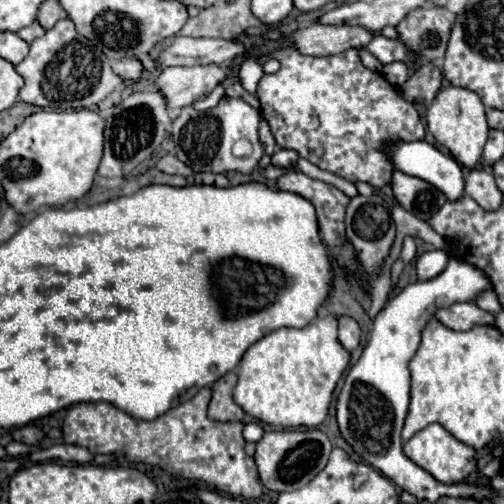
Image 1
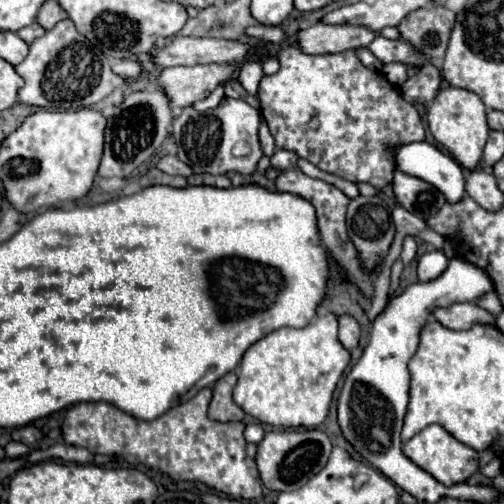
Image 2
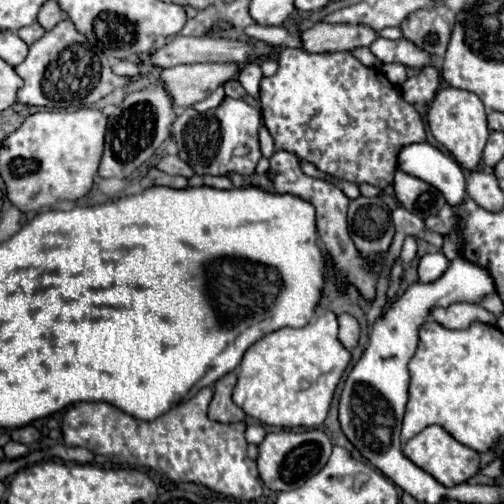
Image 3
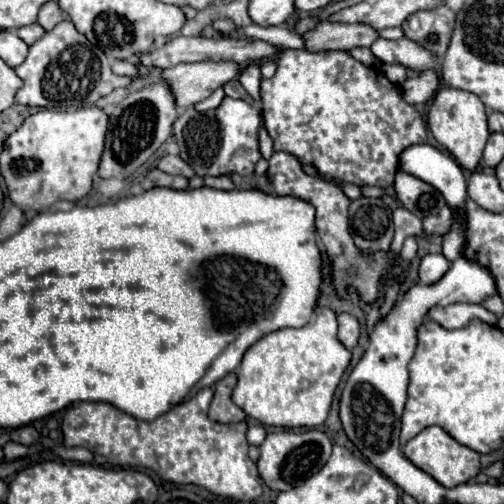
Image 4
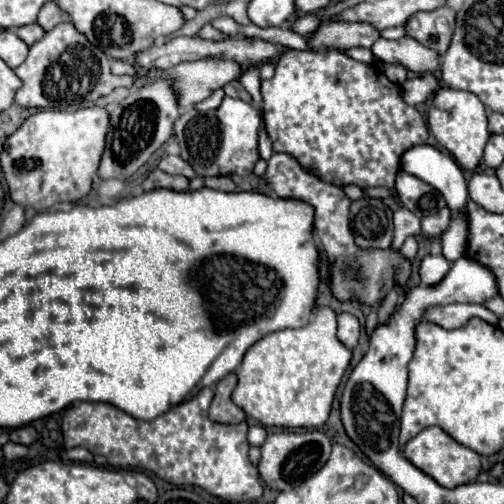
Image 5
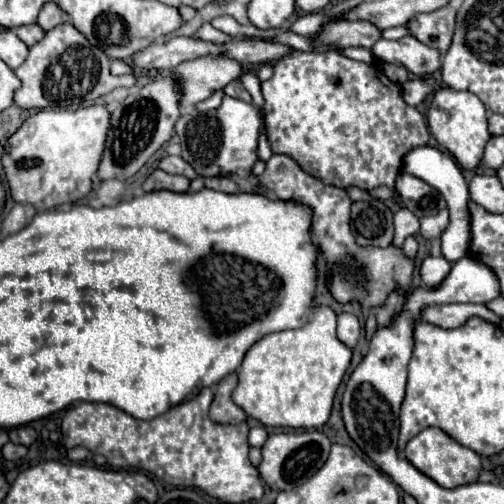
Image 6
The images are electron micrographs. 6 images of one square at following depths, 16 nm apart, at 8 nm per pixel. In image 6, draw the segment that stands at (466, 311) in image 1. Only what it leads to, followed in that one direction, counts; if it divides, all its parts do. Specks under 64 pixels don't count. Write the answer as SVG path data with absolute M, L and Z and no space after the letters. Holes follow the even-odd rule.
M444 304L444 306L428 306L422 312L422 320L436 324L440 328L460 328L468 322L468 318L478 316L490 324L498 324L500 316L488 310L484 304Z

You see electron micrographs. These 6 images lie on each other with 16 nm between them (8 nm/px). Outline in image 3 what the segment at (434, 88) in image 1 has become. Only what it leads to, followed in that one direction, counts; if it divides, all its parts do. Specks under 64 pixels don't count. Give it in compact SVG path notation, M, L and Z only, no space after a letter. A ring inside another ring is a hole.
M424 66L416 76L402 84L402 96L410 104L430 104L440 88L440 72L434 66Z

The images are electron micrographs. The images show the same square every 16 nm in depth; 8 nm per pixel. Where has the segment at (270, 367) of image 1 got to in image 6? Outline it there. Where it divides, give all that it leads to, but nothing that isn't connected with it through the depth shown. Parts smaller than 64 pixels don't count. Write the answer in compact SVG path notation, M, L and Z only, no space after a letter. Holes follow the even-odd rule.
M316 306L312 320L296 330L272 332L258 340L244 356L242 366L238 368L238 386L232 392L232 400L252 418L264 426L278 428L320 428L326 424L334 394L344 378L346 368L350 366L352 350L346 348L336 336L336 314L328 306Z

